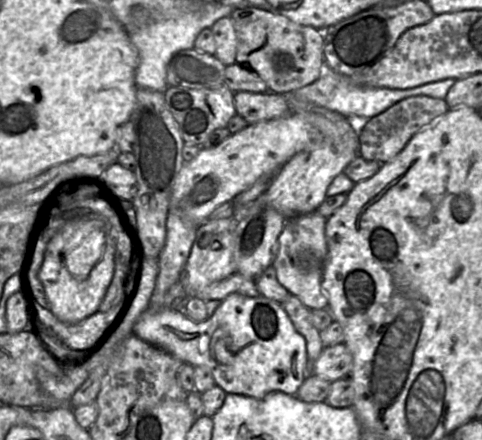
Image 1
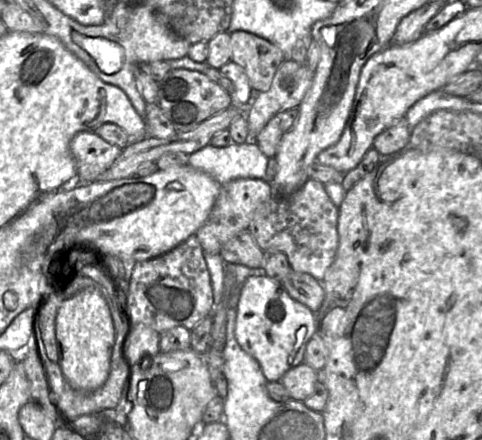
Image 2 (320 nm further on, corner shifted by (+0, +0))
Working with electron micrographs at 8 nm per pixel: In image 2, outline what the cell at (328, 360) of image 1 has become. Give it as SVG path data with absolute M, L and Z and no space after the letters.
M306 363L288 370L280 379L280 382L288 390L292 400L304 401L315 389L320 380L320 373Z

